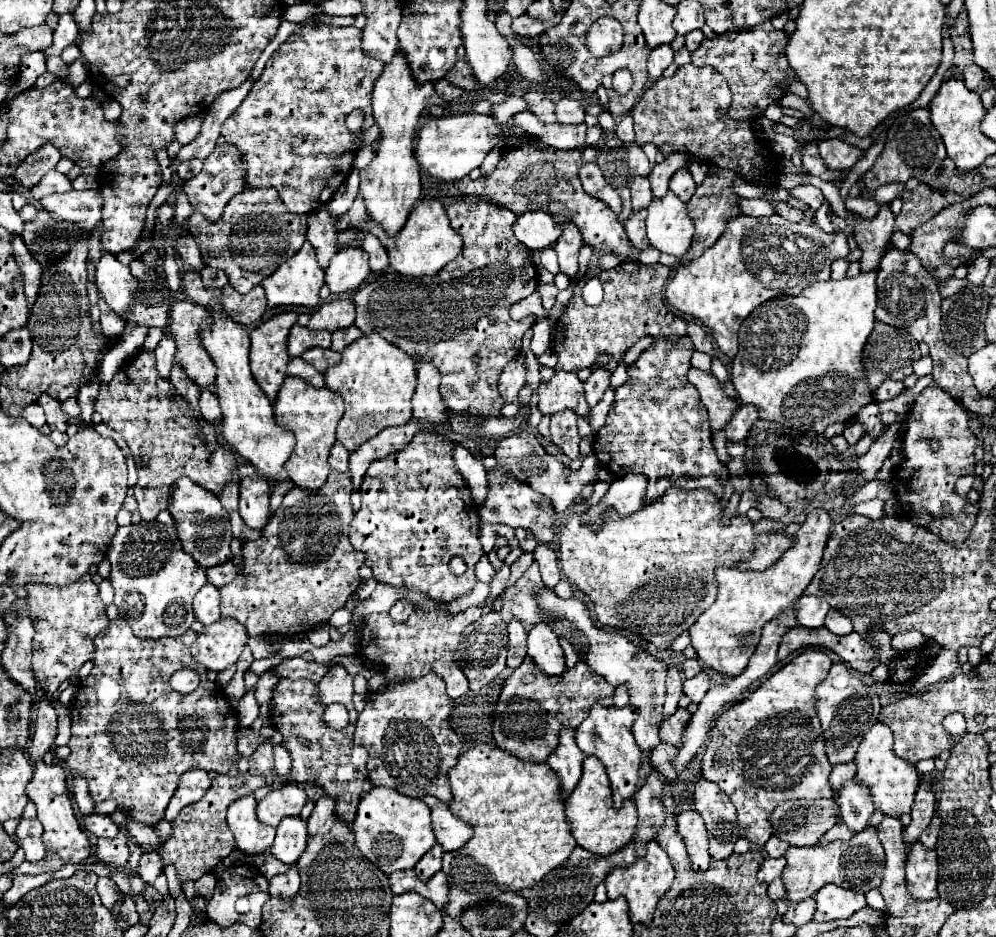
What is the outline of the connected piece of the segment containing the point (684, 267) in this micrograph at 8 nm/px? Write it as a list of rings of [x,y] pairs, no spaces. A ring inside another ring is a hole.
[[[772,214],[770,218],[752,218],[752,216],[738,216],[732,218],[718,242],[708,248],[700,258],[690,260],[686,264],[680,264],[676,268],[674,278],[670,280],[666,288],[666,300],[678,308],[684,314],[690,314],[698,320],[702,320],[710,330],[718,344],[718,348],[732,360],[738,352],[738,328],[742,320],[762,302],[776,298],[776,296],[794,296],[800,294],[806,286],[830,280],[830,264],[838,258],[844,258],[850,254],[848,250],[848,236],[844,232],[836,234],[824,234],[820,226],[802,220],[798,224],[788,222],[786,218]]]

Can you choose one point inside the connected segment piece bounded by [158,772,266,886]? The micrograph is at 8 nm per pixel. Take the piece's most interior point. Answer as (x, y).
(201, 840)

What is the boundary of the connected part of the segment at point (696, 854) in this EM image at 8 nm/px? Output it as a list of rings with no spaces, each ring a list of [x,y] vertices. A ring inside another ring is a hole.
[[[696,810],[682,812],[676,816],[676,824],[678,824],[676,828],[678,828],[680,836],[684,838],[692,870],[696,870],[696,872],[708,870],[708,864],[710,864],[708,832],[706,832],[702,816]]]

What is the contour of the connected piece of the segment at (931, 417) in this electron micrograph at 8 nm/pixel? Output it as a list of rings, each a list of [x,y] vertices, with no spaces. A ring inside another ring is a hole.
[[[936,384],[926,386],[912,410],[908,412],[908,428],[904,432],[904,464],[896,472],[896,492],[902,510],[908,516],[914,516],[918,510],[930,510],[934,520],[930,522],[928,530],[938,534],[948,544],[962,544],[964,538],[970,534],[978,506],[970,504],[968,498],[962,498],[954,492],[954,484],[958,478],[974,472],[974,448],[976,436],[968,426],[966,410],[960,402],[950,398],[946,390]],[[934,438],[940,442],[938,450],[930,450],[928,440]]]

